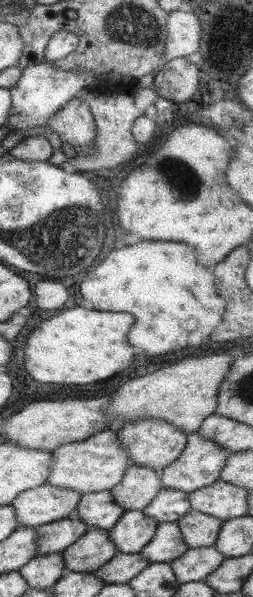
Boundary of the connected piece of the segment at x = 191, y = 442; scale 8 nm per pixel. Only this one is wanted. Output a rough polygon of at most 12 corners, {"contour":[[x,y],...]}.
{"contour":[[199,433],[159,471],[163,489],[194,492],[219,480],[231,452]]}

